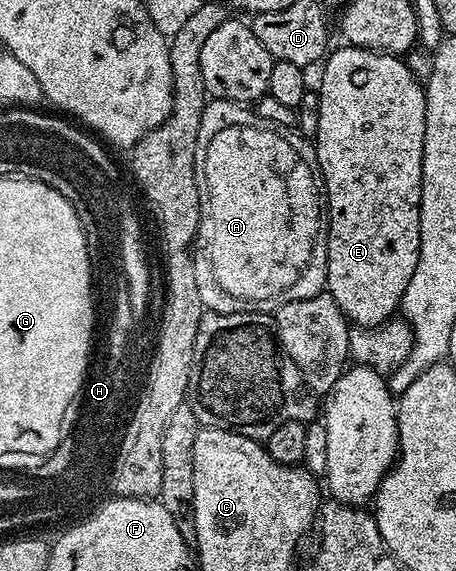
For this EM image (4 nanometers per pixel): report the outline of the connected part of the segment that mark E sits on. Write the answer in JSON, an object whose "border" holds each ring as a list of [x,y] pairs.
{"border":[[[344,44],[343,49],[332,48],[322,62],[323,74],[319,77],[319,118],[313,144],[318,161],[318,172],[321,174],[321,185],[325,190],[325,213],[331,216],[331,222],[325,225],[325,244],[328,247],[328,271],[326,292],[339,304],[341,311],[352,326],[373,329],[392,320],[400,312],[405,287],[417,271],[417,259],[421,247],[421,227],[419,226],[419,208],[423,190],[423,152],[425,151],[425,111],[427,95],[424,86],[409,71],[406,60],[394,53],[376,53],[373,49],[358,49],[356,45]]]}

